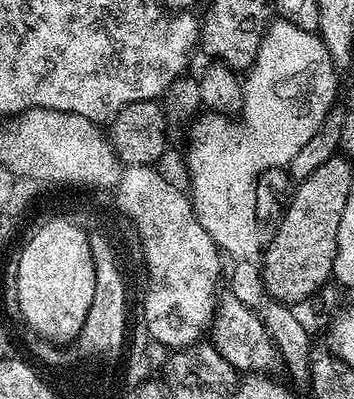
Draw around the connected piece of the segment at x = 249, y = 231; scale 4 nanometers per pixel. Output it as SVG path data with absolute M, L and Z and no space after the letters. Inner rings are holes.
M276 19L264 30L256 52L256 62L242 81L242 118L236 122L211 111L191 122L192 146L188 149L188 177L192 180L190 202L198 223L211 235L221 254L233 257L240 265L259 266L262 241L256 234L256 184L267 169L286 167L305 143L310 143L322 127L326 115L337 104L336 72L338 66L324 46L319 32L303 29L294 23Z

